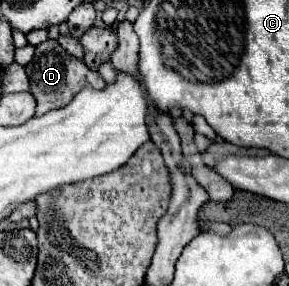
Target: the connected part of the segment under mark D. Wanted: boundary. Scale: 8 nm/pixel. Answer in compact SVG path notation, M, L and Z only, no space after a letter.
M45 41L35 47L35 57L27 65L27 75L31 81L31 93L37 99L37 115L45 115L51 109L65 107L83 87L105 87L105 81L97 71L91 71L83 61L69 55L57 41Z

